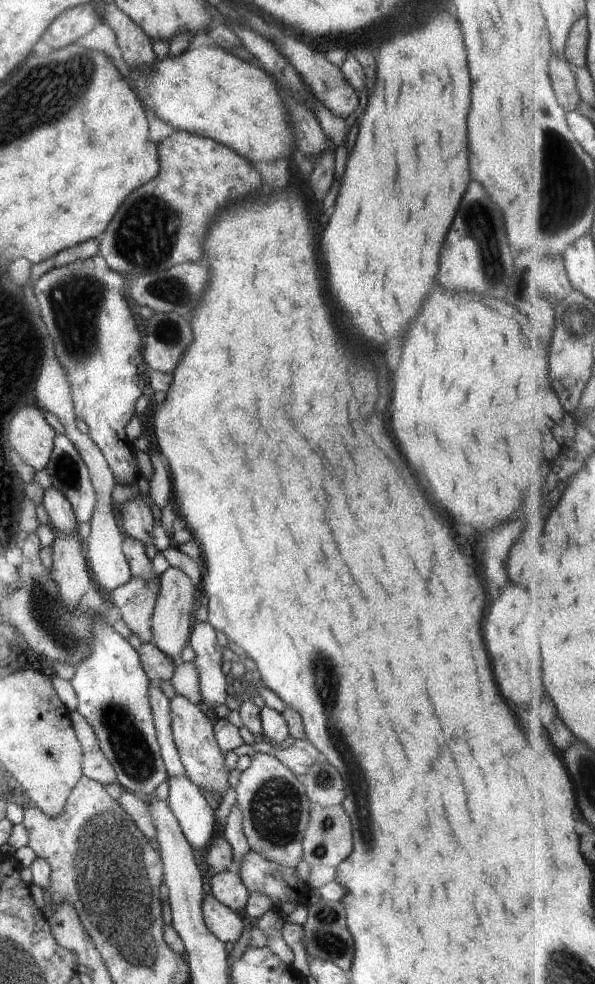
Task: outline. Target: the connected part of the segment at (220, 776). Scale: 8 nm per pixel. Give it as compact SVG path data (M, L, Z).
M179 694L170 698L170 718L172 718L174 744L176 744L176 750L178 750L186 776L200 792L203 789L219 796L221 798L219 802L222 802L227 789L232 786L228 782L229 772L225 766L226 756L216 742L212 722L199 705L192 704L188 698Z

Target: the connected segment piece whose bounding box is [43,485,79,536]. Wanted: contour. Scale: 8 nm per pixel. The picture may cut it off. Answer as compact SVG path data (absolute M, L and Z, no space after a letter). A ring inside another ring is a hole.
M53 485L43 494L43 505L48 514L48 523L52 525L55 533L66 532L68 536L70 532L78 528L79 524L72 512L72 506L66 500L66 496L60 490L56 490Z

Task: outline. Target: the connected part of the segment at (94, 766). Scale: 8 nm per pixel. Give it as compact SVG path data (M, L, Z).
M69 711L72 728L80 742L83 754L82 774L99 782L102 786L118 783L111 762L106 760L100 742L96 738L96 732L91 724L78 711Z

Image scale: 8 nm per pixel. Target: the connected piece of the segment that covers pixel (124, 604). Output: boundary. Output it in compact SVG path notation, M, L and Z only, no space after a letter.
M124 532L123 553L130 565L131 578L126 584L110 592L109 600L114 604L114 607L118 608L120 618L126 622L126 626L130 628L132 634L136 634L142 644L154 645L154 642L152 642L152 613L160 590L161 576L157 577L152 570L152 563L146 555L145 546L142 542Z

